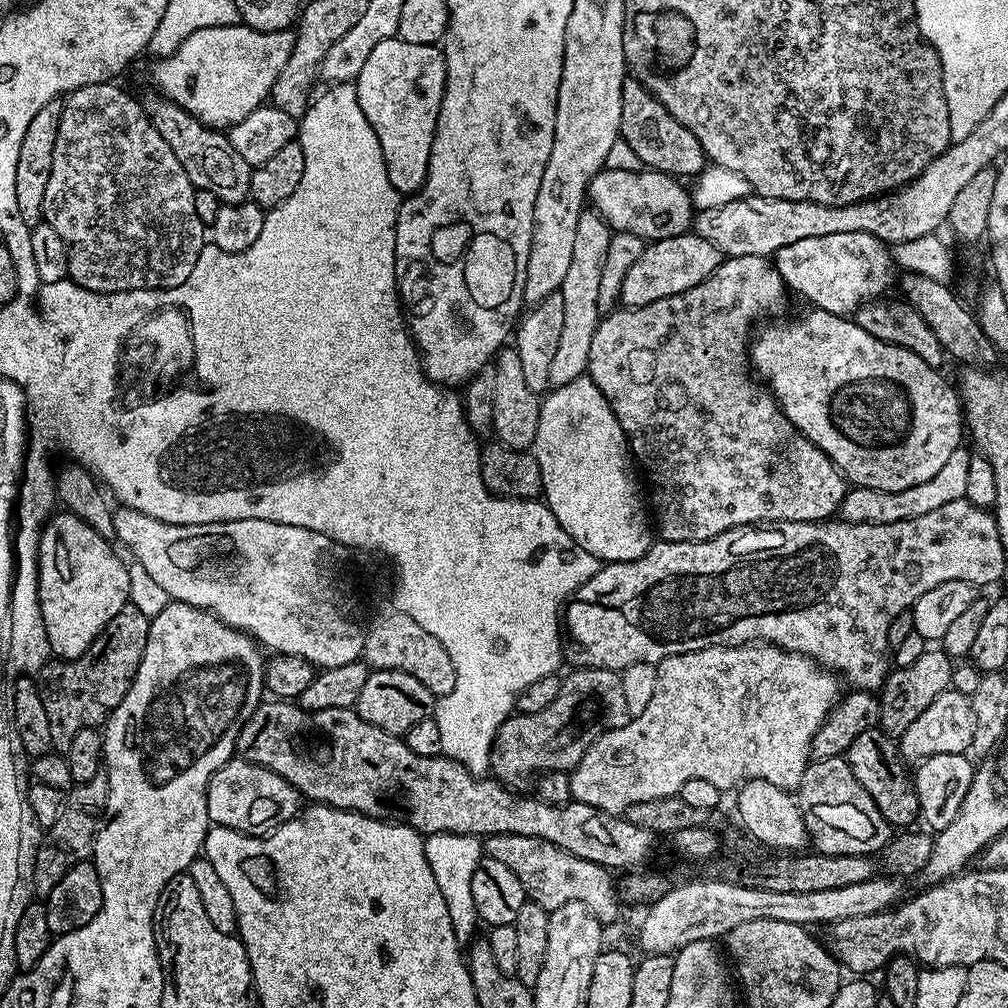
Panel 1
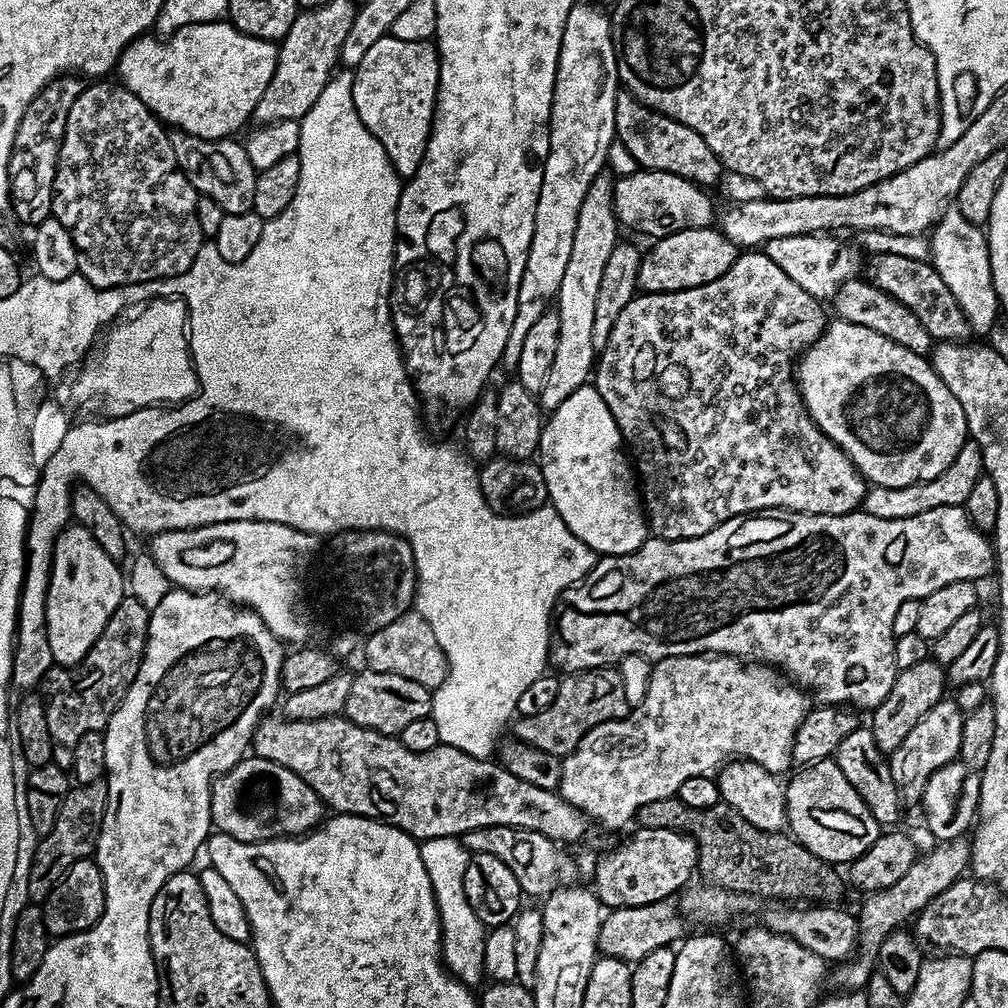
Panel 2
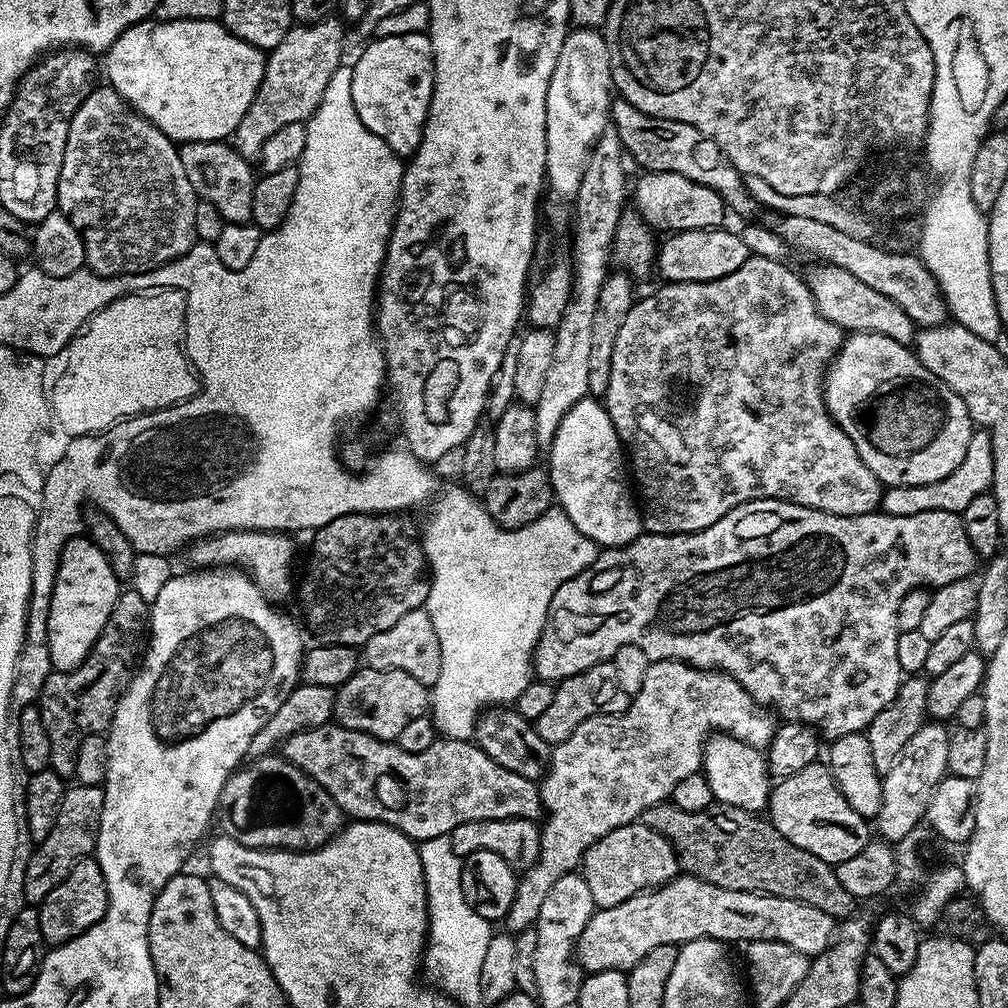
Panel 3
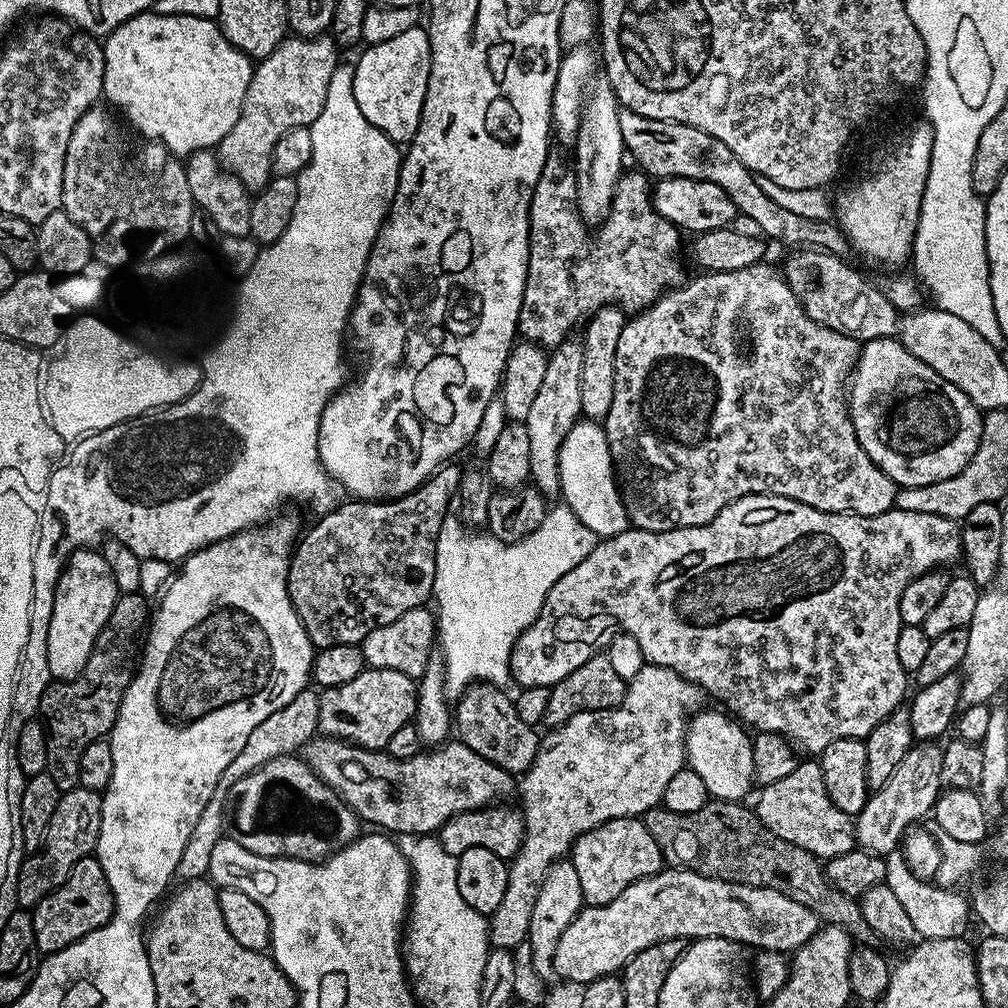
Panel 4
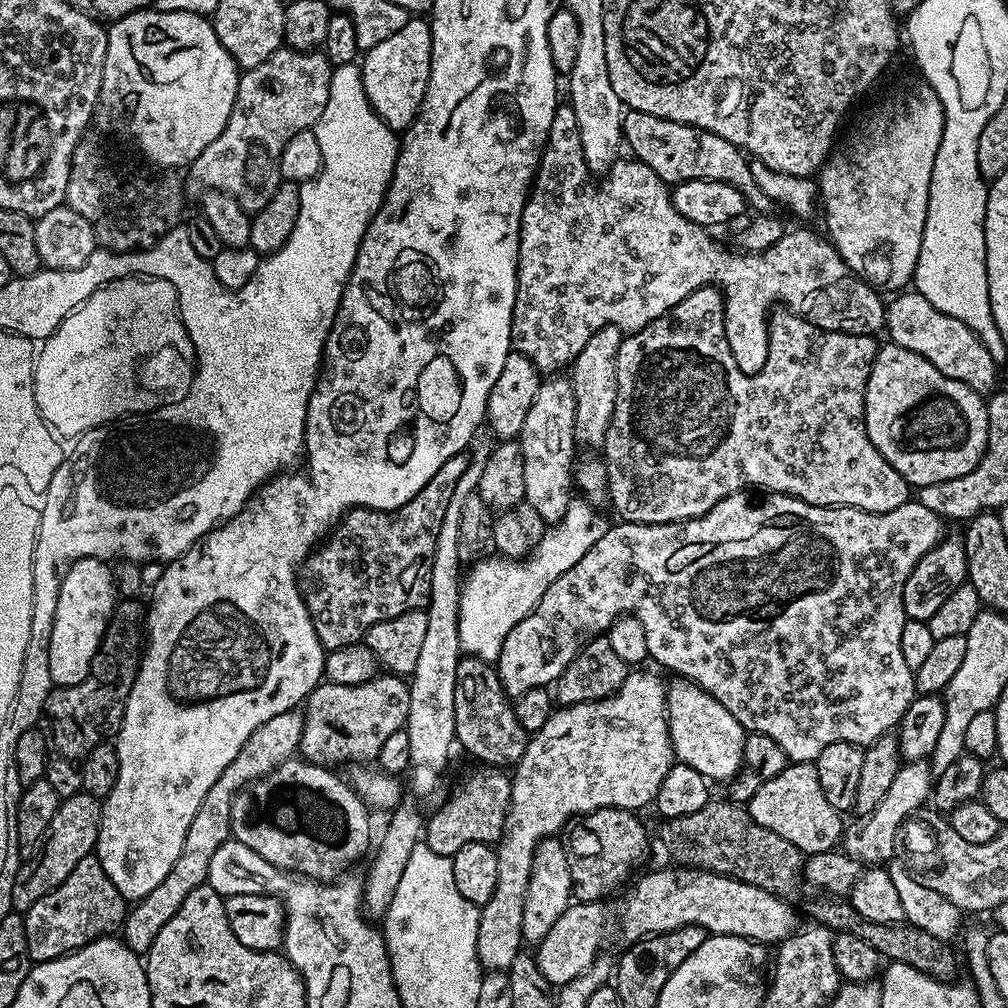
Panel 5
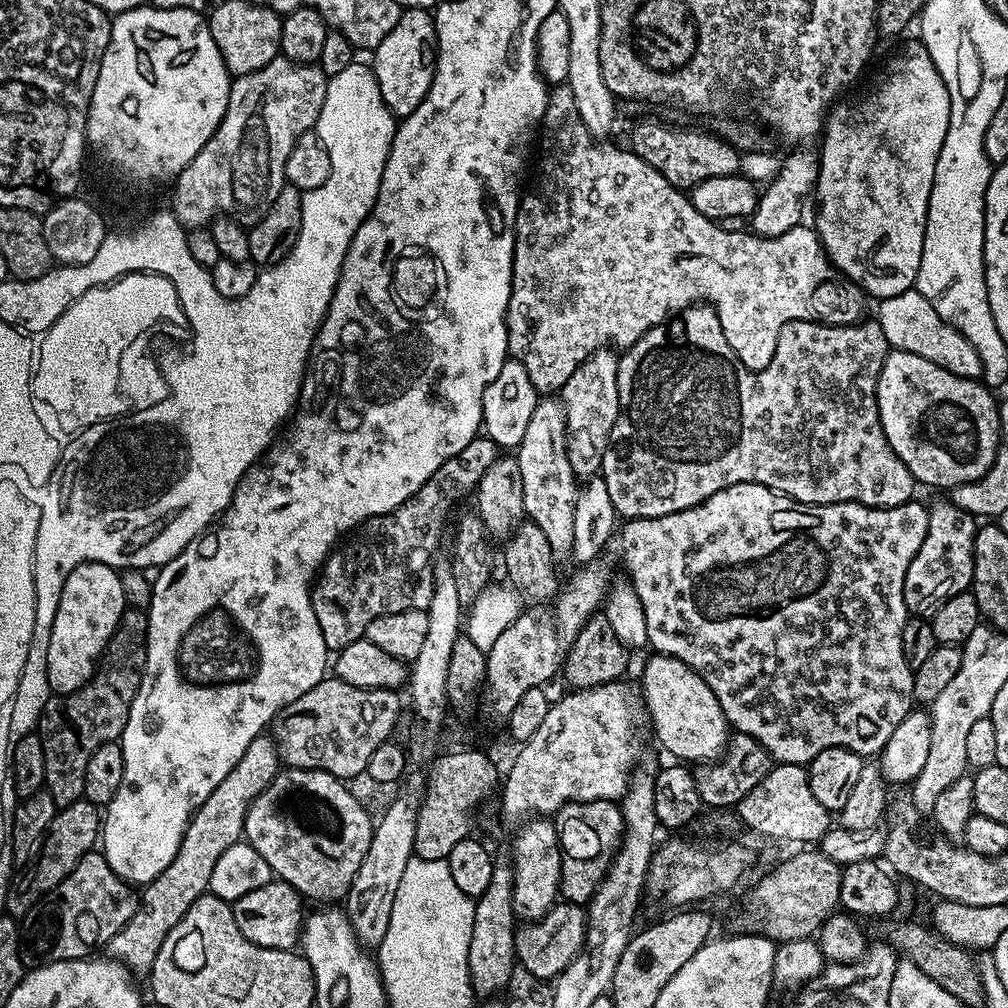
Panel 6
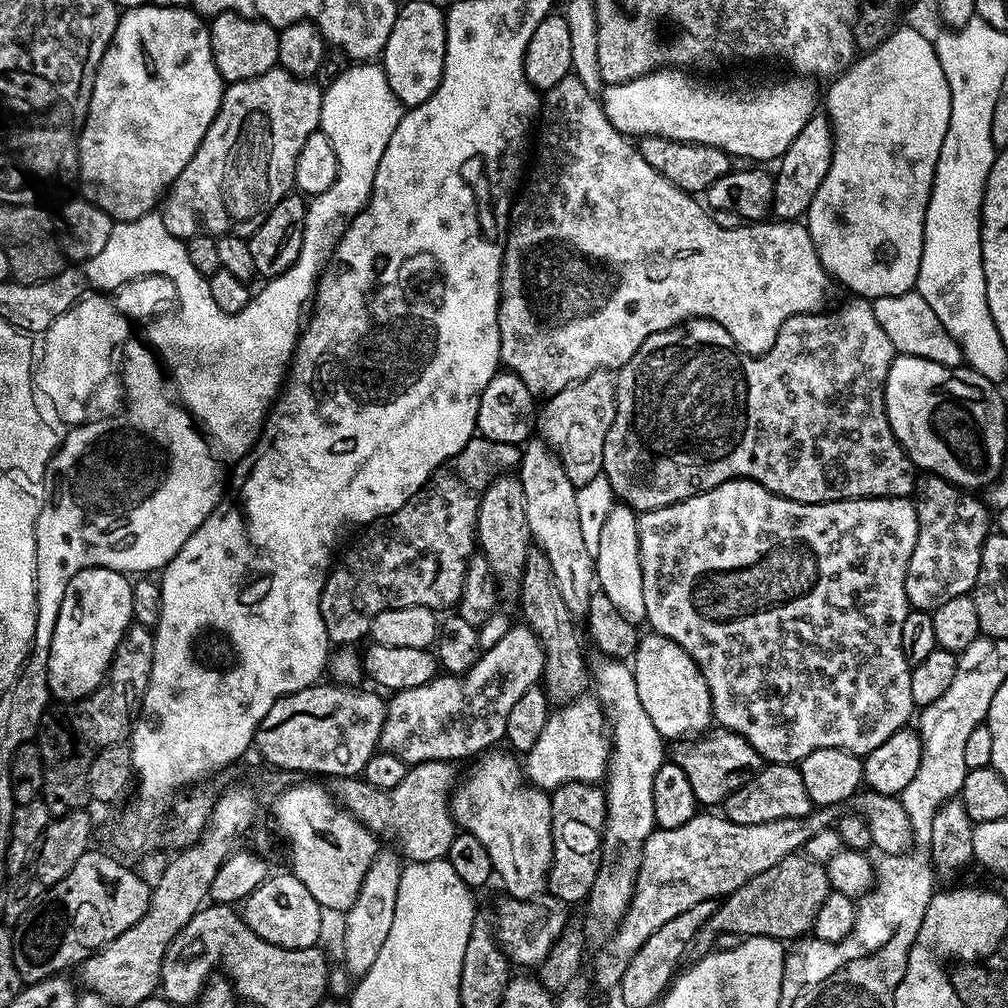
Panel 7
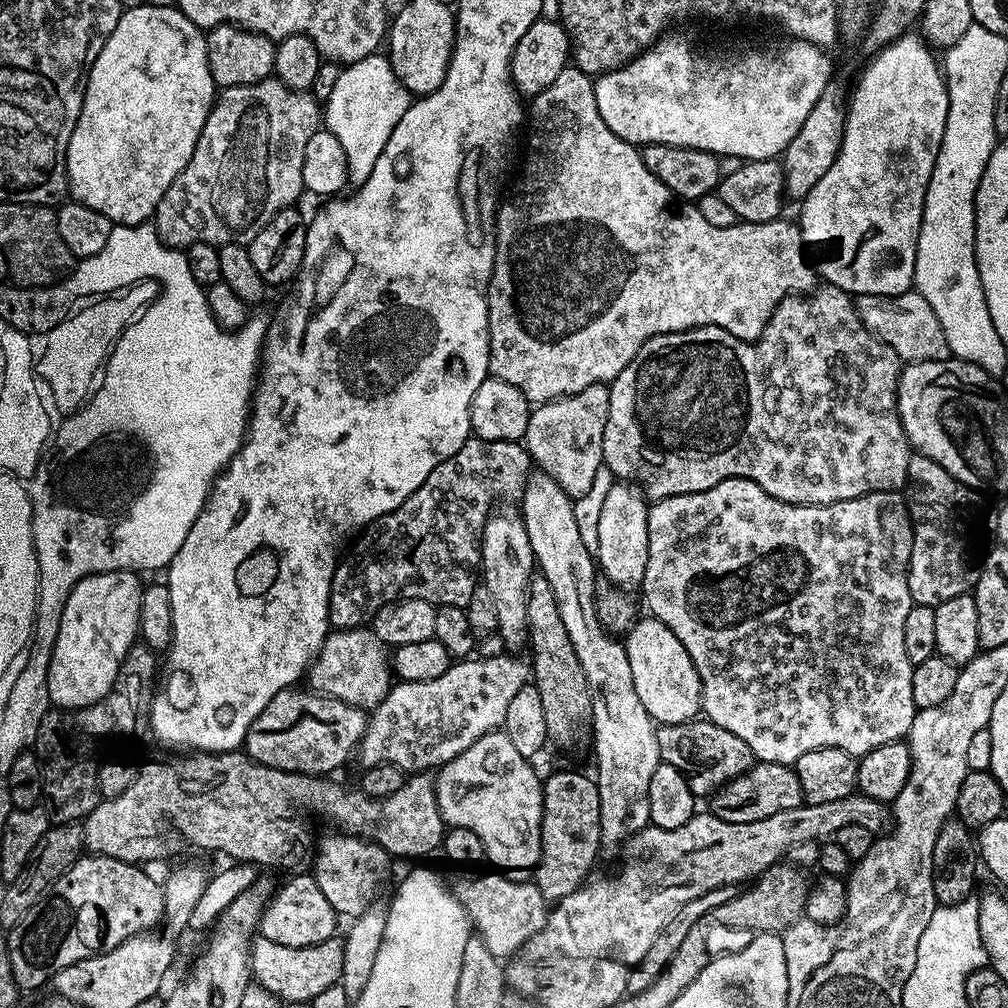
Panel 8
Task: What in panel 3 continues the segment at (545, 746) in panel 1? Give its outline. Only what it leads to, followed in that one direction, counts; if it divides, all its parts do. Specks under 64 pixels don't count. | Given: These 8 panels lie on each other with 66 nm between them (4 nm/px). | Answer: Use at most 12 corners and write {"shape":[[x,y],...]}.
{"shape":[[590,666],[556,684],[536,733],[566,742],[586,718],[628,709],[616,667]]}

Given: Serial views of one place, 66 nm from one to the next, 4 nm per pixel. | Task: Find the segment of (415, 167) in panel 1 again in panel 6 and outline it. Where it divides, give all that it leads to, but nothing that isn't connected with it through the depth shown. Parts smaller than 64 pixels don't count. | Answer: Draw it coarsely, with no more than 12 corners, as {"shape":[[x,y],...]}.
{"shape":[[405,8],[370,60],[382,102],[409,116],[432,85],[436,21]]}

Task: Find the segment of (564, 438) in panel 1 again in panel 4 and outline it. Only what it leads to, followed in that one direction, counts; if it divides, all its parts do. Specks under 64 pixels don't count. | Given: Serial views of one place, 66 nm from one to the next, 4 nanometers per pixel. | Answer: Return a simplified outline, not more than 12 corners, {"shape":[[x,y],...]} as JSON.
{"shape":[[581,418],[558,456],[563,503],[597,538],[630,527],[608,439]]}

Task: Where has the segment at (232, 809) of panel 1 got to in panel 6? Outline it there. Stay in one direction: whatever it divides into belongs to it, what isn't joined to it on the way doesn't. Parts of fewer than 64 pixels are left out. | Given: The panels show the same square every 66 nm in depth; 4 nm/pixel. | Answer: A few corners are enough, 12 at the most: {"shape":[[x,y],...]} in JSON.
{"shape":[[285,767],[243,839],[309,901],[343,901],[374,820],[341,777]]}

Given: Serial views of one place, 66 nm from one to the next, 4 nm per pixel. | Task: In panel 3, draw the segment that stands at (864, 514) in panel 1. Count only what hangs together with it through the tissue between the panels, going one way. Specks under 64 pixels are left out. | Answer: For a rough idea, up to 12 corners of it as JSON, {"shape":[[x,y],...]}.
{"shape":[[973,431],[966,458],[946,478],[888,486],[889,516],[962,514],[994,478],[992,438]]}

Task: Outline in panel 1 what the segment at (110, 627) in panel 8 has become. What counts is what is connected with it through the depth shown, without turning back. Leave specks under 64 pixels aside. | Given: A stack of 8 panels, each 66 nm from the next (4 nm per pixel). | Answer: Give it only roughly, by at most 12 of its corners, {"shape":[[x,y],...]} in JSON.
{"shape":[[73,512],[40,538],[40,613],[73,660],[129,604],[128,564]]}

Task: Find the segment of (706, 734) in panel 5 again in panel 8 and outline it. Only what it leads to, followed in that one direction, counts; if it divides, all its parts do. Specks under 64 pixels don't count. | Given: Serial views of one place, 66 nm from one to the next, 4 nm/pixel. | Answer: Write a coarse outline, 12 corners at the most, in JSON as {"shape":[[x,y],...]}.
{"shape":[[637,619],[623,641],[657,725],[702,709],[694,662],[670,626]]}

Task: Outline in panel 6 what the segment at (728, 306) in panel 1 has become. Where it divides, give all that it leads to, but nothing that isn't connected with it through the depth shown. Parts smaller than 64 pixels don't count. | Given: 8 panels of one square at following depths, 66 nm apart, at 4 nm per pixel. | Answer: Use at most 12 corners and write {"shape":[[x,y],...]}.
{"shape":[[710,304],[619,357],[617,517],[909,503],[875,319],[752,372]]}

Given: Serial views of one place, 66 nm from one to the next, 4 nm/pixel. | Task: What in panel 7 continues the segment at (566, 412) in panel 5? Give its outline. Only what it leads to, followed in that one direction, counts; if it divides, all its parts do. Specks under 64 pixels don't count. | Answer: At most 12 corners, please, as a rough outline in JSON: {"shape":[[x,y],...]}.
{"shape":[[540,438],[518,475],[531,539],[550,561],[562,602],[587,617],[594,554],[577,485]]}

